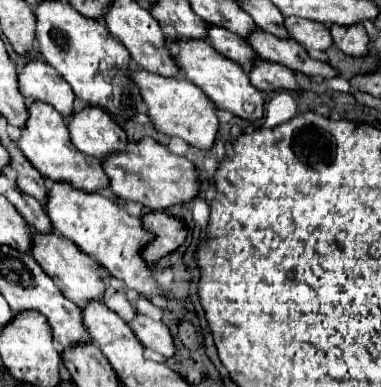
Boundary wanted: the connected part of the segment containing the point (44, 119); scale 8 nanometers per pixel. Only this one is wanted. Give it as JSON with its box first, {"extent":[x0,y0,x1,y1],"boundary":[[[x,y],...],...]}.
{"extent":[18,104,108,192],"boundary":[[[30,104],[28,110],[30,110],[30,118],[26,128],[22,128],[22,138],[18,140],[18,148],[24,152],[30,164],[44,178],[54,182],[66,182],[72,188],[78,188],[84,192],[98,192],[102,188],[108,188],[108,176],[104,174],[104,168],[100,166],[100,162],[82,154],[78,148],[74,148],[66,120],[50,104]]]}

